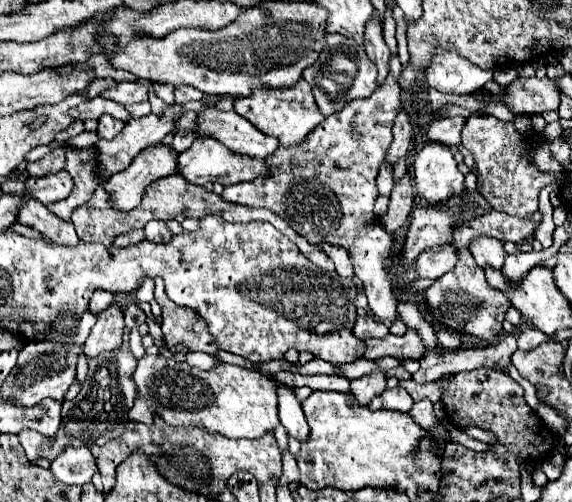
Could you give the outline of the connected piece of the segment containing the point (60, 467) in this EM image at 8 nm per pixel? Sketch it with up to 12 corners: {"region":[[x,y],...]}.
{"region":[[67,446],[49,466],[63,484],[83,486],[97,472],[87,446]]}

